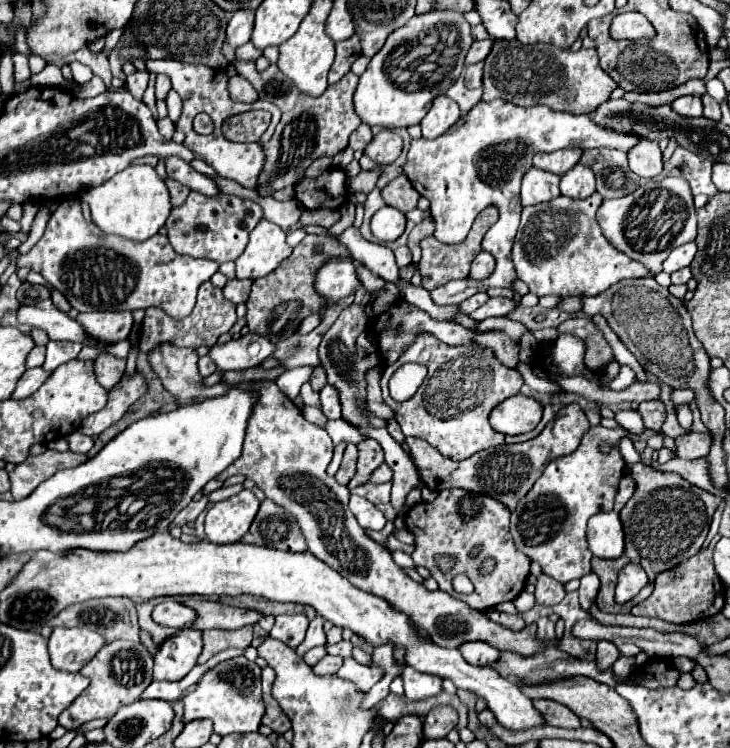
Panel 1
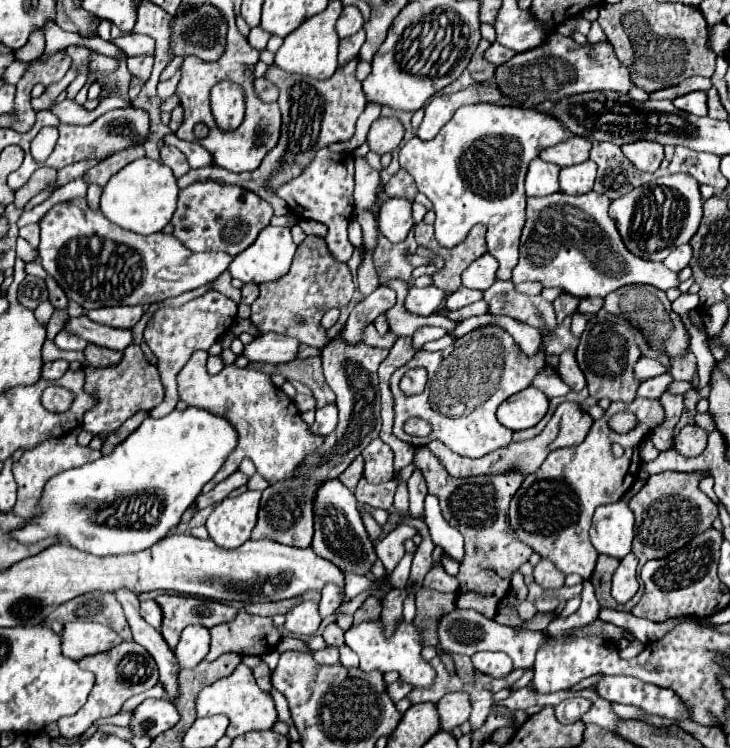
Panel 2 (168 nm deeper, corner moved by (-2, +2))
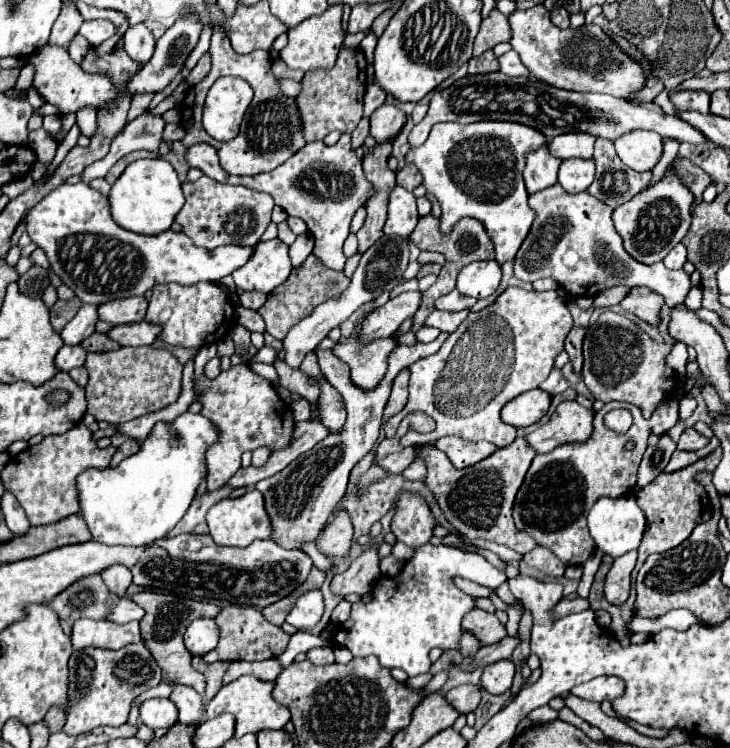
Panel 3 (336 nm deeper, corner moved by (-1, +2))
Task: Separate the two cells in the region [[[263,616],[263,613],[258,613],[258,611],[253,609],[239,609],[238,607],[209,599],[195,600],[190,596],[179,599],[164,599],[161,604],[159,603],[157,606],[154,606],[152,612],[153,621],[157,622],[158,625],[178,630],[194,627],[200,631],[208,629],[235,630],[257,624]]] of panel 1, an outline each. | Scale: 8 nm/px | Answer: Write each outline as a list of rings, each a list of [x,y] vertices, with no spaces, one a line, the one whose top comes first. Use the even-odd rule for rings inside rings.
[[[192,597],[179,598],[182,605],[187,605],[195,611],[195,619],[190,627],[200,631],[208,629],[235,630],[259,623],[263,613],[253,609],[239,609],[238,607],[222,604],[215,600],[195,600]]]
[[[164,599],[161,604],[154,606],[152,618],[158,625],[182,630],[193,623],[195,611],[187,605],[182,605],[179,599]]]

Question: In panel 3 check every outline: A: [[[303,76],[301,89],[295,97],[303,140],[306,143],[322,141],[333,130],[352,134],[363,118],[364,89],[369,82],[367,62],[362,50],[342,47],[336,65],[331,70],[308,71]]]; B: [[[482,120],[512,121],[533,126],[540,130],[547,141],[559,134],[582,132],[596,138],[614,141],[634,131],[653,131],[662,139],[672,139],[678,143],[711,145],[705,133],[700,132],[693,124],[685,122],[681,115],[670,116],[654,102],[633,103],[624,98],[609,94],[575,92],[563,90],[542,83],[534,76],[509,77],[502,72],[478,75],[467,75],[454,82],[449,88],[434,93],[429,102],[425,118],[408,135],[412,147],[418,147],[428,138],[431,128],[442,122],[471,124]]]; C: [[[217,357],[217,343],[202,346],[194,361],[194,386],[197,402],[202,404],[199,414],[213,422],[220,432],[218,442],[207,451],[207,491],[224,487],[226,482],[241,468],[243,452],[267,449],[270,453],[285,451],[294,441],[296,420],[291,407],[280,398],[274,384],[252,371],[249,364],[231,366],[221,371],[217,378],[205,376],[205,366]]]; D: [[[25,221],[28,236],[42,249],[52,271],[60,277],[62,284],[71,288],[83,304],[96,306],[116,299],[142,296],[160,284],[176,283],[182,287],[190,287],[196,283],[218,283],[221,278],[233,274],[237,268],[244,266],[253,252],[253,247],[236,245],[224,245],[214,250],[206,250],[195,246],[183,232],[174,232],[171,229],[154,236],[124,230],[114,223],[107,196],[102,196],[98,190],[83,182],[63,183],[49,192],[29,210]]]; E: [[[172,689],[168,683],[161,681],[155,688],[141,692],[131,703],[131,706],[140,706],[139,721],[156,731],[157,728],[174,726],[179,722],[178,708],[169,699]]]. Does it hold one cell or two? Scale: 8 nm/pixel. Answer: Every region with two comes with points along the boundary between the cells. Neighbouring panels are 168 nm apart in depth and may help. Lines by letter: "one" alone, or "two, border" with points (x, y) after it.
A: one
B: one
C: one
D: one
E: two, border (168, 697), (152, 697), (145, 699), (139, 705)

